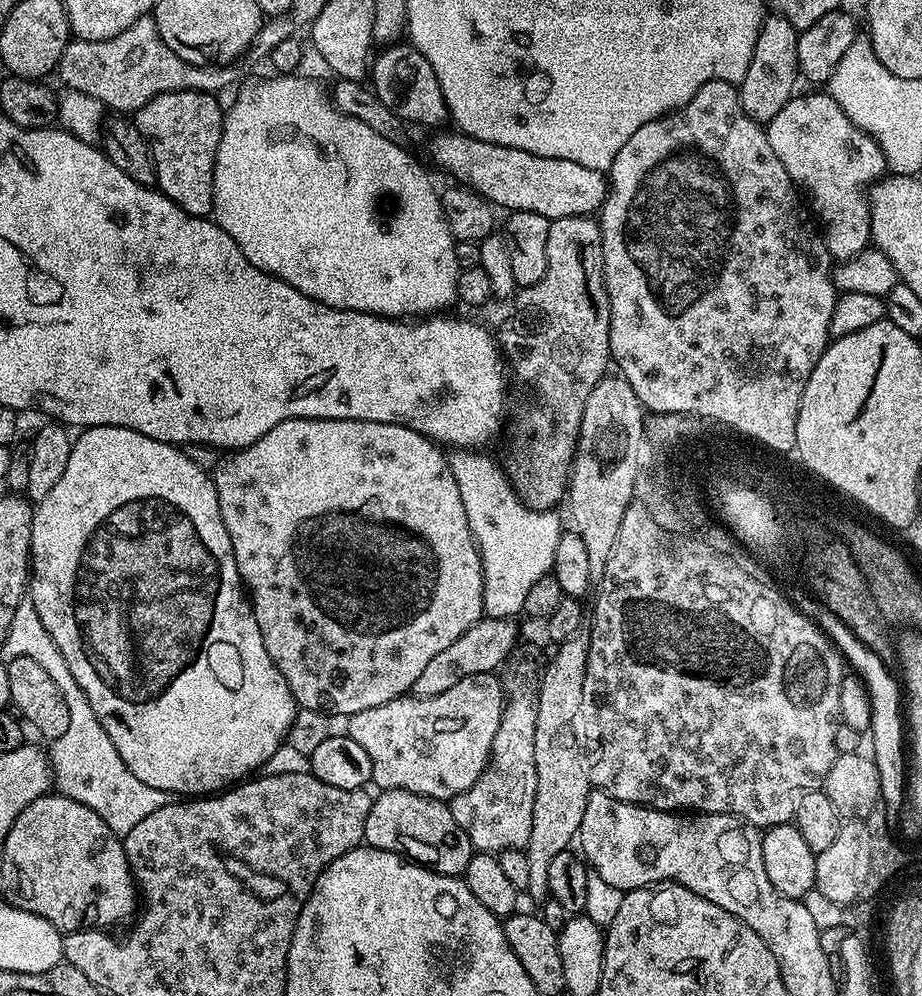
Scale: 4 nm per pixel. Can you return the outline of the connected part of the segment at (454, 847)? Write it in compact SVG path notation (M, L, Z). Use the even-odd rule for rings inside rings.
M397 788L381 791L379 795L372 801L370 814L366 814L363 843L367 847L396 852L443 876L463 877L474 849L466 830L454 822L454 814L445 801Z

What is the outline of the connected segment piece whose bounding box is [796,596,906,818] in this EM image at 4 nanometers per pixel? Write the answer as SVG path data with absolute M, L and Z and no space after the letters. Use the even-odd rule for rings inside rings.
M800 596L800 604L796 608L807 620L816 623L816 627L840 651L845 665L855 675L859 676L860 681L866 686L870 696L870 710L872 711L872 717L870 718L872 749L870 749L870 755L875 760L876 769L880 775L882 808L889 812L889 817L894 818L898 815L902 806L905 791L905 782L901 779L903 768L898 760L906 752L906 716L902 711L901 681L897 677L896 680L892 677L891 670L884 665L885 657L866 642L862 642L862 638L858 638L858 634L854 630L850 630L850 626L846 626L846 622L842 622L842 618L838 618L838 614L830 614L828 607L819 598L815 604L812 604L815 598L817 597L814 596L811 600L804 600L804 596ZM886 762L890 764L890 774L887 773Z

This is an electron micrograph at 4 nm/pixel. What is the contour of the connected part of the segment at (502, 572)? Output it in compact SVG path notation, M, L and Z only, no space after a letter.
M456 450L450 463L472 537L480 549L484 570L484 616L490 620L510 620L524 610L526 594L534 590L538 578L549 575L562 531L555 511L536 512L521 503L509 483L505 469L498 468L476 450Z

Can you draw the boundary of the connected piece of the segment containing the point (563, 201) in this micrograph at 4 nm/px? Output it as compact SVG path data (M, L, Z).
M440 130L428 144L428 156L444 172L453 176L453 181L463 187L471 188L473 192L484 197L489 204L497 209L508 208L509 213L529 212L542 214L548 221L571 216L592 216L604 207L604 200L608 196L610 187L605 173L590 170L586 166L578 166L578 162L566 162L566 158L546 158L538 154L530 154L526 150L514 150L506 146L498 146L490 142L482 142L473 136L466 136L459 130L444 132Z

